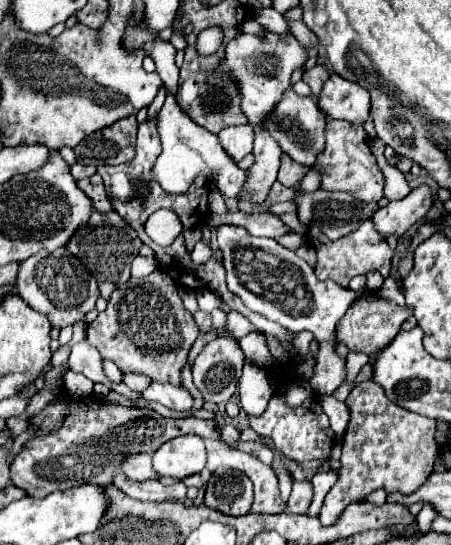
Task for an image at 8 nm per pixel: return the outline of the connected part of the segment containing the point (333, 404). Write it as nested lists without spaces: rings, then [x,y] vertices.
[[[320,395],[320,403],[324,407],[324,413],[330,419],[330,425],[334,427],[336,437],[340,439],[348,427],[348,407],[342,401],[334,397],[324,397],[324,395]]]

